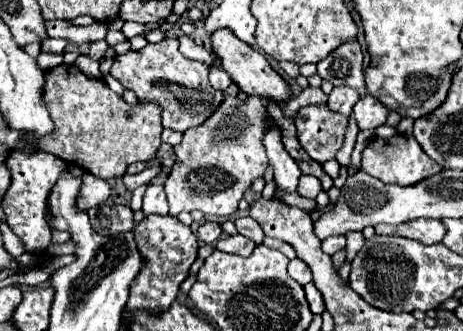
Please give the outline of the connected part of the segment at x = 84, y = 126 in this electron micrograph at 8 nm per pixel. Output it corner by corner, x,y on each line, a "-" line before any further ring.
66,63
44,73
42,91
56,127
40,139
40,151
48,151
100,179
124,177
130,163
156,157
162,145
162,111
156,103
138,101
136,105
128,105
102,79
92,79
76,65

